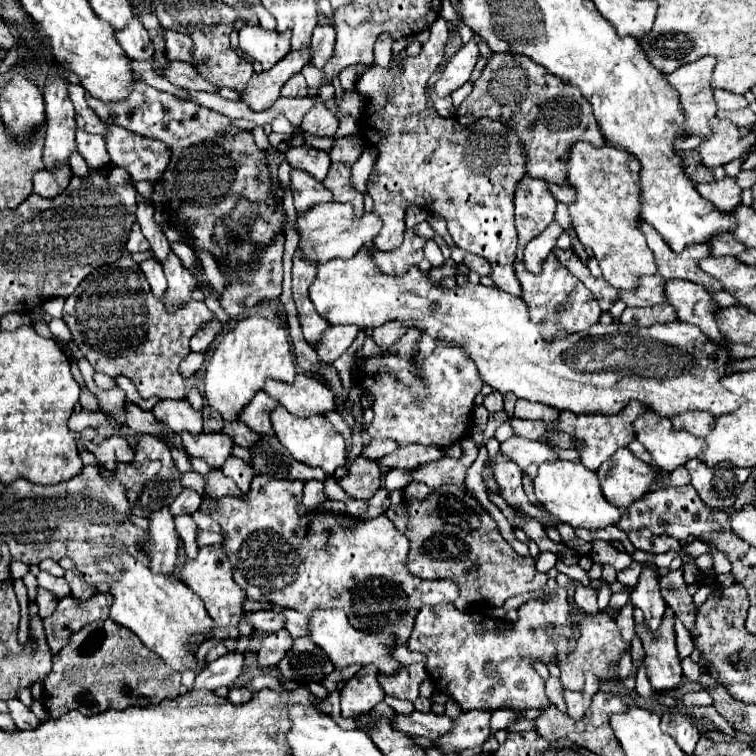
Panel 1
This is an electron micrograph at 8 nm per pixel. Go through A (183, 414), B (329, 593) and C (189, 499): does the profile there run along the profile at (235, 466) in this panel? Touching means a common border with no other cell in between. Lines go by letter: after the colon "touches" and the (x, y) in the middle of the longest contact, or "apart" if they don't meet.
A: apart
B: touches (250, 485)
C: apart

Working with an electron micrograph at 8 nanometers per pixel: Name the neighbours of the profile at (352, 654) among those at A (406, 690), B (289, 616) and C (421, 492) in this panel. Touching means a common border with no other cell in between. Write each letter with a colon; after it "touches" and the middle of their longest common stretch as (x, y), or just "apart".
A: touches (391, 672)
B: touches (306, 625)
C: apart

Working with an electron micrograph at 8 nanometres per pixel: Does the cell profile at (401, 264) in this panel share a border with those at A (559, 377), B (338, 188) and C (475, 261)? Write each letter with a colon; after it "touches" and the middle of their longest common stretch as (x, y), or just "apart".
A: touches (386, 273)
B: apart
C: apart

